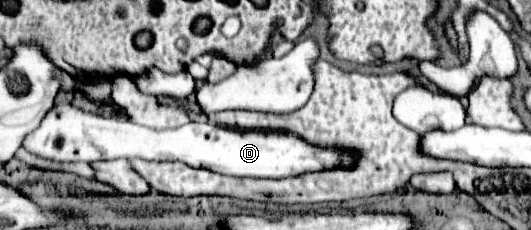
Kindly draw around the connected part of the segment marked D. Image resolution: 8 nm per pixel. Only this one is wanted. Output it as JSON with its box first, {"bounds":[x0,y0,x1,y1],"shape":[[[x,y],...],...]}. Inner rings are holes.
{"bounds":[23,103,357,179],"shape":[[[71,103],[53,105],[41,125],[25,135],[23,145],[29,153],[41,159],[53,161],[107,161],[107,159],[145,159],[145,161],[181,161],[191,167],[209,169],[221,175],[235,177],[265,177],[285,179],[297,177],[309,171],[321,169],[353,169],[357,153],[353,149],[319,147],[311,143],[299,143],[301,137],[273,135],[273,131],[233,131],[209,123],[187,123],[177,129],[155,131],[129,123],[127,119],[103,117],[83,111]],[[305,157],[313,157],[313,165],[307,165]]]}

